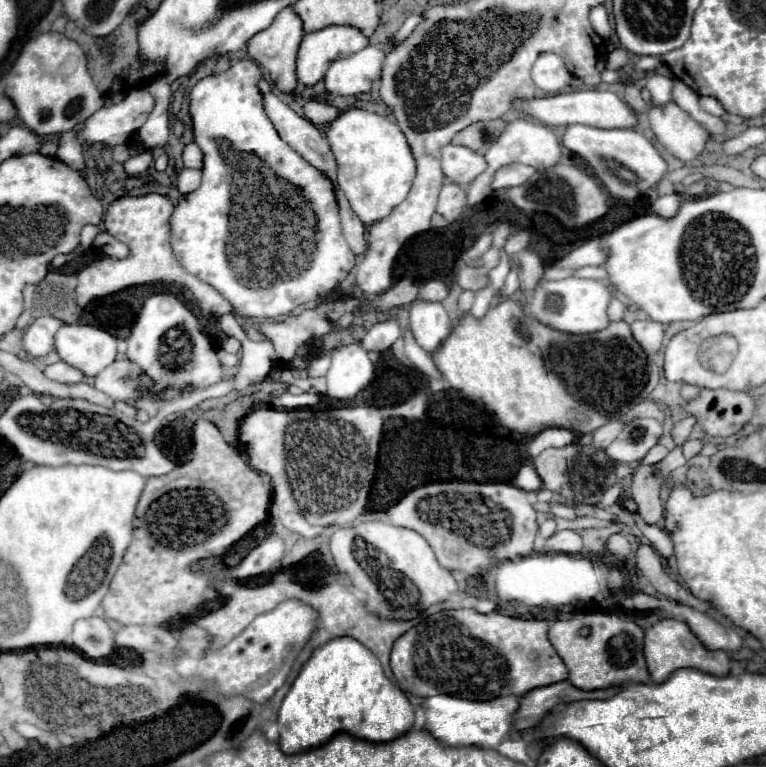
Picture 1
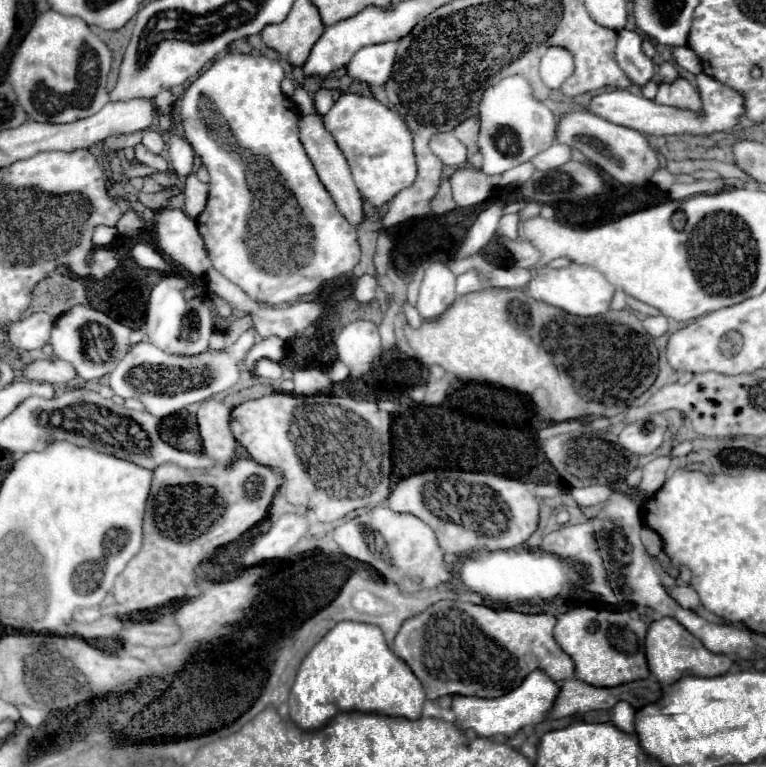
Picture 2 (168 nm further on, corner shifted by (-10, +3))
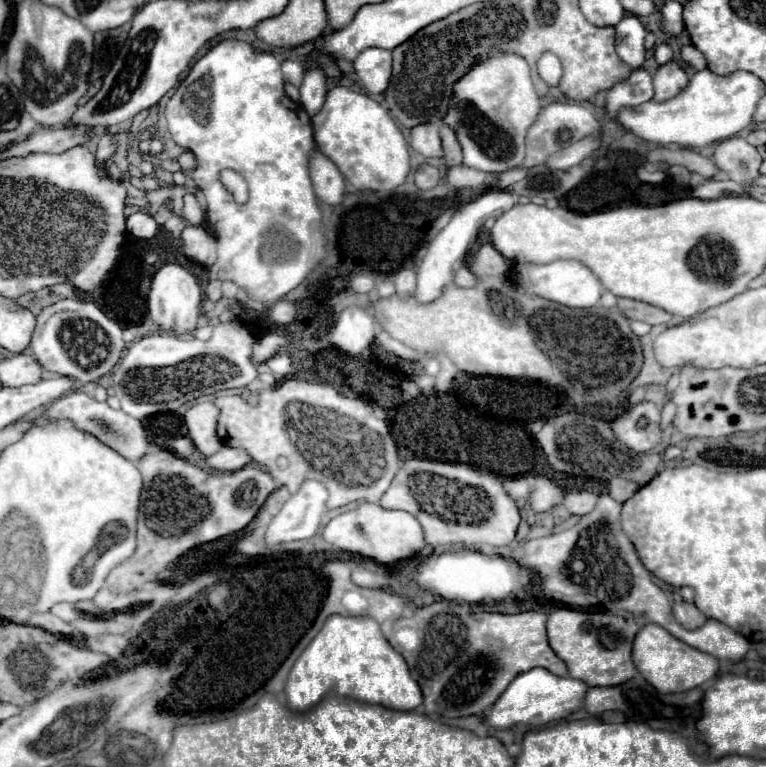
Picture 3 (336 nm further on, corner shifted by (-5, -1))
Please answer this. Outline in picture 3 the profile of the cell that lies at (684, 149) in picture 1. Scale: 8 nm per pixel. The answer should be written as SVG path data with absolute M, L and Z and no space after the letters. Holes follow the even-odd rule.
M675 60L661 64L653 78L653 84L655 84L653 100L665 102L665 100L677 96L687 86L687 82L689 82L689 78L687 78L687 72L681 68L681 64L677 64Z

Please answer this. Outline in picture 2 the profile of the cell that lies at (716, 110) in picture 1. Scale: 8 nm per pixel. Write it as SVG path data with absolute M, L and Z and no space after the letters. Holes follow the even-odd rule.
M700 74L700 98L702 98L704 108L700 114L696 114L690 110L678 110L672 106L656 104L654 100L648 100L630 90L610 90L610 92L602 92L590 100L588 112L596 112L596 116L604 116L604 120L608 120L608 122L638 130L642 134L656 134L656 136L722 132L722 130L730 130L732 126L736 126L738 118L744 114L742 96L706 74Z

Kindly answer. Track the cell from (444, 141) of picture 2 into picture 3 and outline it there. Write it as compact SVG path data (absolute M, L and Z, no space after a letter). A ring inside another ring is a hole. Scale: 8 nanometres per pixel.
M433 122L419 124L419 126L411 128L411 146L427 158L443 156L443 146L441 146L437 130L439 130L439 126Z

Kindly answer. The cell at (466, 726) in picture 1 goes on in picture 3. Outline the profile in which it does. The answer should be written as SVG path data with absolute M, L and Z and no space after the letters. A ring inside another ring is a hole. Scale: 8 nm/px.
M533 668L525 674L519 674L499 696L491 712L487 714L487 726L491 728L513 728L515 724L527 724L531 728L545 726L555 720L563 720L583 706L583 696L587 694L587 684L569 676L555 676L545 668Z

